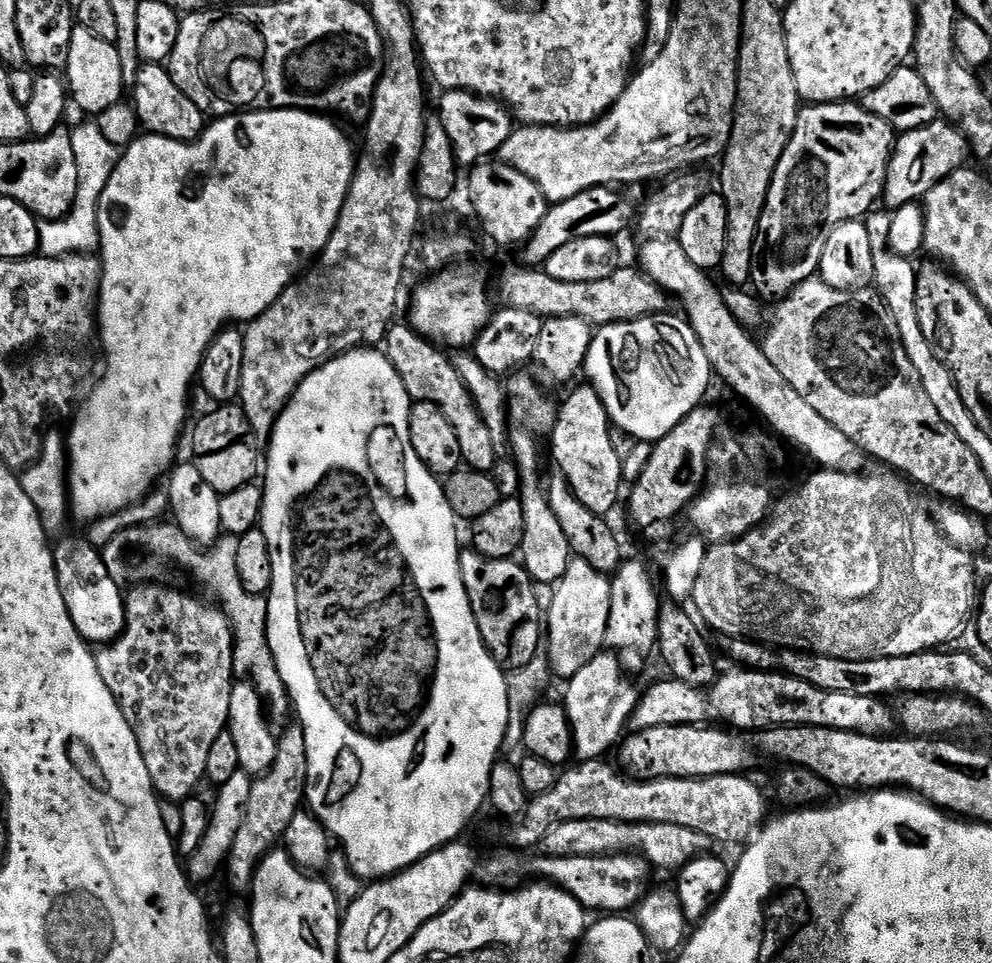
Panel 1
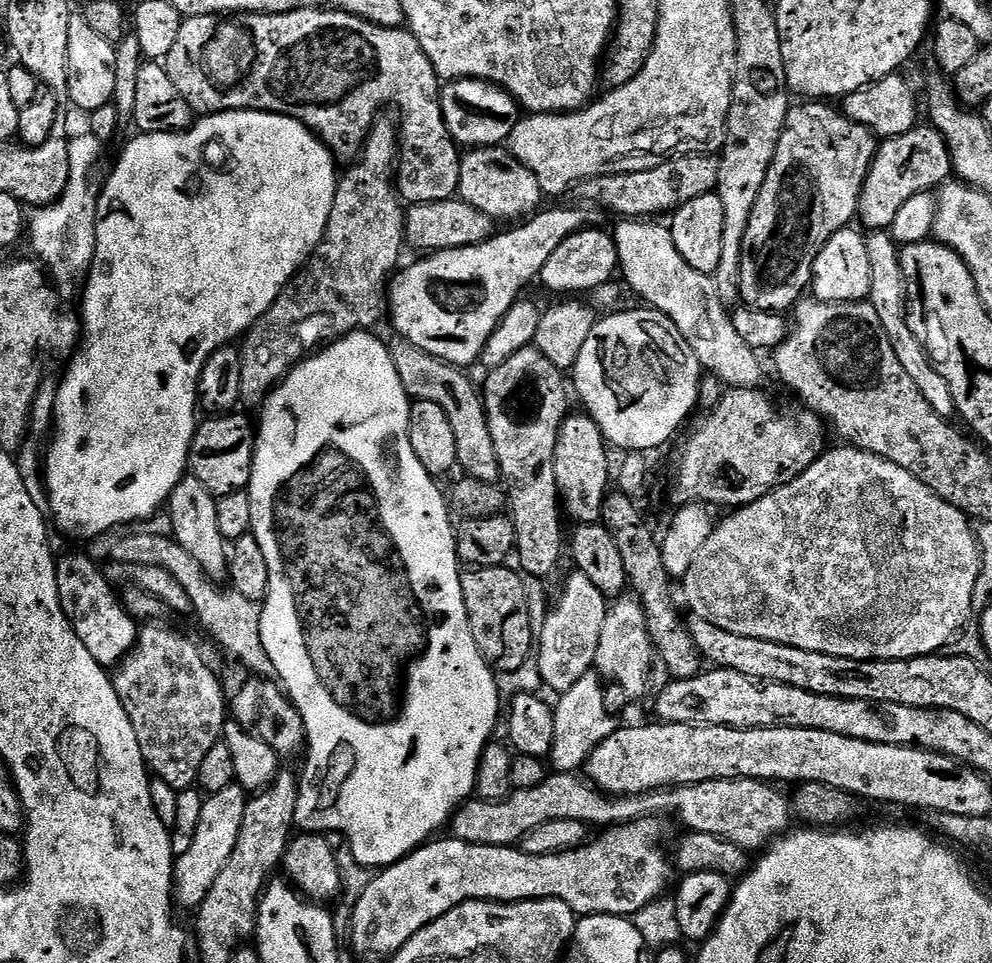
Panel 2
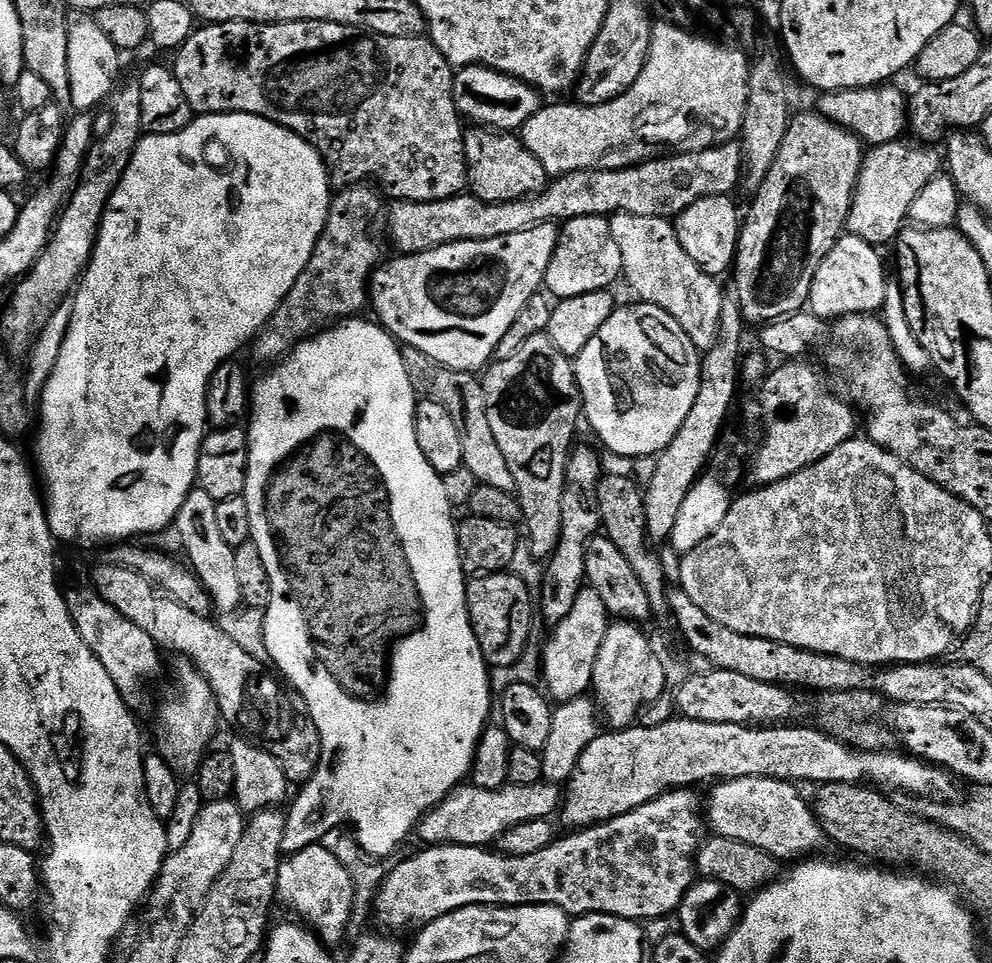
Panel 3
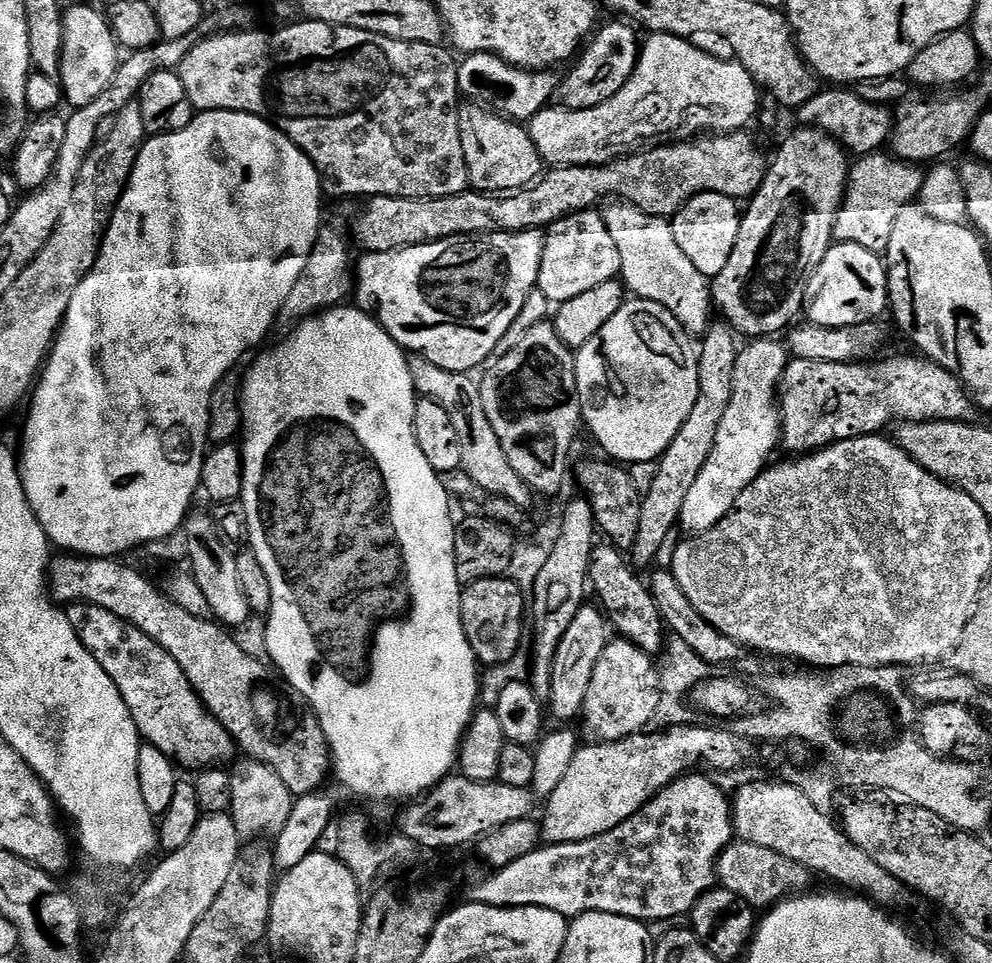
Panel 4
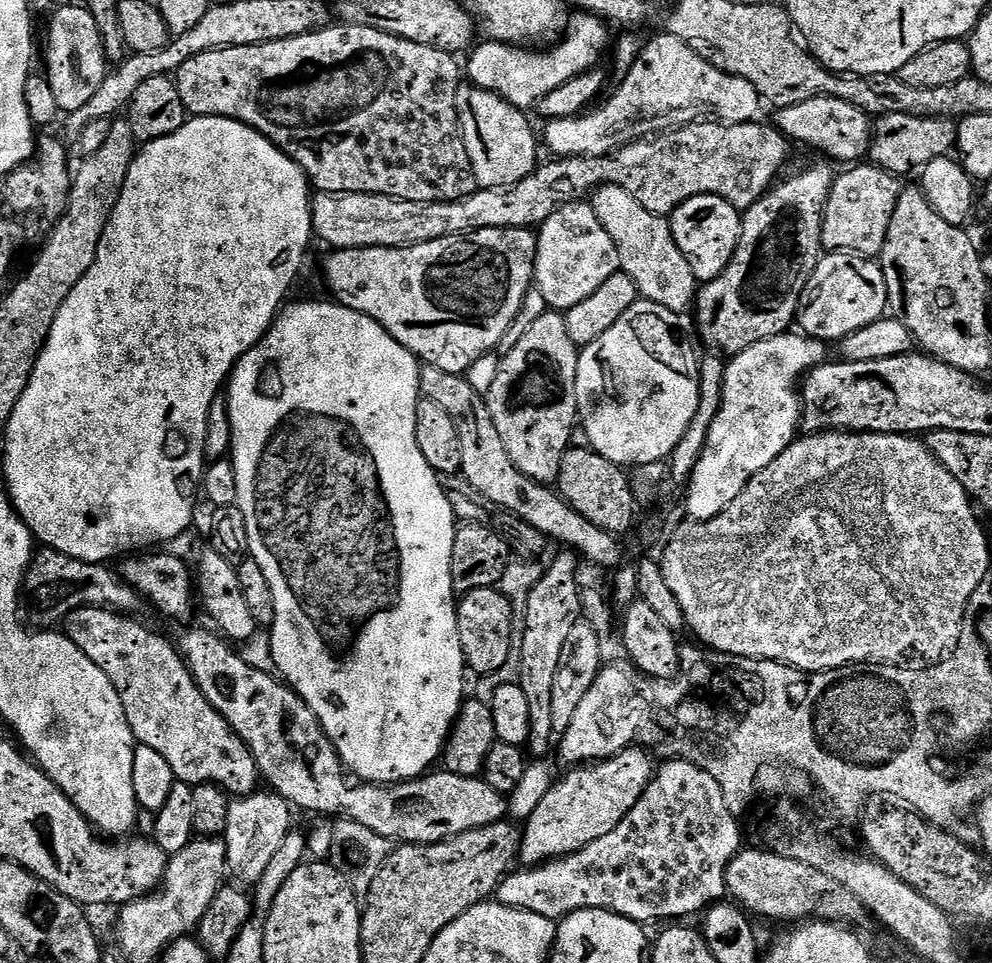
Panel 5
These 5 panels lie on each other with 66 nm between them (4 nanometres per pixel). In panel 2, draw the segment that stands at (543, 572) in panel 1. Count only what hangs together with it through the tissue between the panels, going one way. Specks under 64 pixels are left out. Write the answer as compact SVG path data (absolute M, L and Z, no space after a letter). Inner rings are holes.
M529 346L518 350L518 354L514 354L514 358L510 358L506 362L502 362L502 366L491 369L487 373L488 381L482 384L482 395L484 397L484 408L488 411L488 425L490 426L490 438L494 438L494 450L498 454L498 462L500 463L501 473L505 477L509 476L512 479L512 484L516 489L511 489L510 492L510 515L514 526L516 527L516 552L520 556L519 567L523 569L529 577L548 578L548 575L555 570L560 564L560 559L566 556L566 528L564 532L564 524L560 521L560 512L562 516L562 501L560 499L560 487L556 481L556 451L558 450L558 440L560 438L560 431L564 425L564 421L568 419L570 413L573 411L572 400L574 404L574 392L570 387L570 380L566 377L565 369L559 368L546 356L540 352L539 348Z

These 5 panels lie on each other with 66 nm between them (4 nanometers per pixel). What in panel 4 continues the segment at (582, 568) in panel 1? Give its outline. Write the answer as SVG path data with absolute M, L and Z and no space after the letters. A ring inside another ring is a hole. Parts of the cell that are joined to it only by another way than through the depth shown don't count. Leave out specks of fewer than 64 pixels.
M585 606L578 610L574 622L570 624L570 630L562 638L558 646L558 654L554 662L554 674L552 675L552 698L550 712L557 716L560 722L572 722L584 711L586 702L586 690L590 690L590 678L594 678L594 666L598 666L598 658L602 658L602 650L610 643L610 625L599 607Z

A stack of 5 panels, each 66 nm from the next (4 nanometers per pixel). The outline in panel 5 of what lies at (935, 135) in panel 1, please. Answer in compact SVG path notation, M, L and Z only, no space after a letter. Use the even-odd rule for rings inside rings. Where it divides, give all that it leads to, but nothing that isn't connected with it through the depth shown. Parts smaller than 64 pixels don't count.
M860 162L837 175L828 195L828 205L824 211L822 222L822 242L828 252L855 252L869 258L879 257L884 248L886 234L890 230L890 218L894 218L894 206L898 206L898 198L902 184L892 173L877 168L871 162Z

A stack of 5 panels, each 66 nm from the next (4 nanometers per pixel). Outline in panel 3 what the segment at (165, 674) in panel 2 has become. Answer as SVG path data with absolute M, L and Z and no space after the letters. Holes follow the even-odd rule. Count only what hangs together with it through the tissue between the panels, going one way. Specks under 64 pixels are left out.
M180 658L172 668L172 693L156 712L156 748L166 766L180 778L192 778L213 747L216 727L221 727L220 708L202 673L186 659Z

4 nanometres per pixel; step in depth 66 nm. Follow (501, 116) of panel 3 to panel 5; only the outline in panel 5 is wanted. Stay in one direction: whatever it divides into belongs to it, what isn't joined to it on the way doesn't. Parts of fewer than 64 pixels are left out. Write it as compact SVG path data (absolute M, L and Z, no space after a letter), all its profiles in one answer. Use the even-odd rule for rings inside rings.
M576 14L569 19L568 27L556 42L560 44L553 43L548 46L553 48L533 50L528 46L500 44L497 40L488 40L483 42L484 44L477 43L467 57L468 64L466 60L467 79L482 90L490 90L498 94L518 109L535 109L540 100L546 98L546 94L550 94L550 90L558 90L558 86L566 86L566 82L585 75L601 63L600 59L603 58L604 51L607 48L609 51L610 48L608 28L609 25L598 16Z

